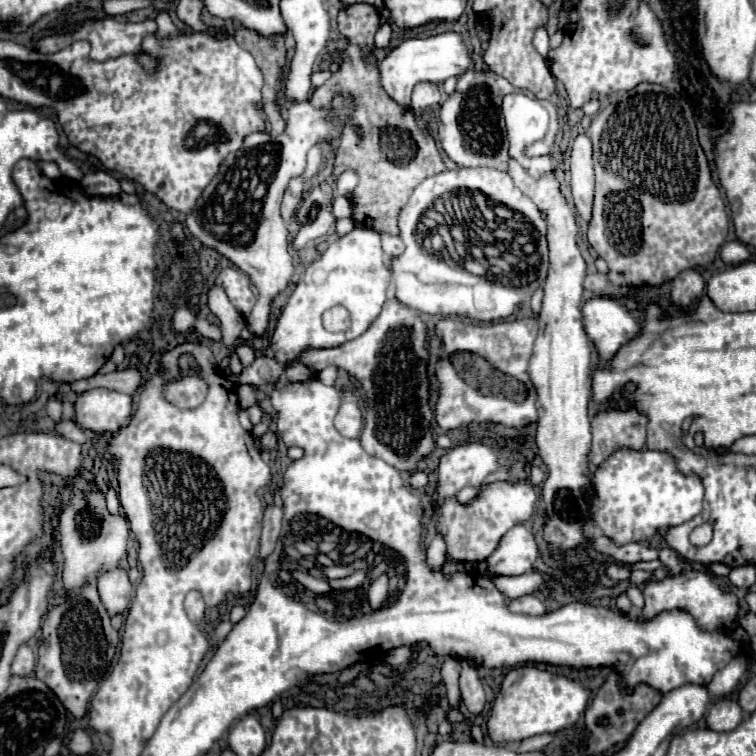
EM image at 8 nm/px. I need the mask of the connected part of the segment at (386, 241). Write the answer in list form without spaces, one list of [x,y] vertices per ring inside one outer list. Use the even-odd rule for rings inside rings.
[[[382,234],[382,248],[386,252],[386,256],[400,256],[400,252],[404,252],[404,244],[398,236],[388,236],[388,234]]]

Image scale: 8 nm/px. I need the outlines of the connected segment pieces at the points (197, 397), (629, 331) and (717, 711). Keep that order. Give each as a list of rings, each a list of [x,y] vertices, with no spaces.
[[[182,354],[178,358],[178,366],[182,369],[182,377],[164,386],[164,398],[178,408],[196,408],[204,402],[208,386],[190,354]]]
[[[598,296],[584,304],[584,326],[600,360],[612,360],[612,356],[640,332],[636,318],[616,300]]]
[[[716,700],[710,706],[710,712],[706,716],[706,724],[710,730],[716,732],[728,732],[734,730],[742,722],[744,714],[738,702],[734,700]]]

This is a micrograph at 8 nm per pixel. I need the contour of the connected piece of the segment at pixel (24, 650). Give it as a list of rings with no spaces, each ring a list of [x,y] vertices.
[[[24,644],[12,662],[12,674],[14,676],[30,676],[30,674],[34,674],[34,666],[36,666],[34,652]]]

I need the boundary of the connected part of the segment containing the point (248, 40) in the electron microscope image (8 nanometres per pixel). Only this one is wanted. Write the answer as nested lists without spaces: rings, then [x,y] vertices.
[[[236,28],[234,30],[236,42],[248,50],[256,64],[260,66],[264,74],[264,90],[262,90],[262,102],[266,116],[272,124],[274,132],[284,130],[284,118],[280,114],[280,108],[276,106],[276,94],[282,88],[282,72],[286,64],[286,46],[284,46],[284,36],[260,36],[256,30],[250,28]]]

